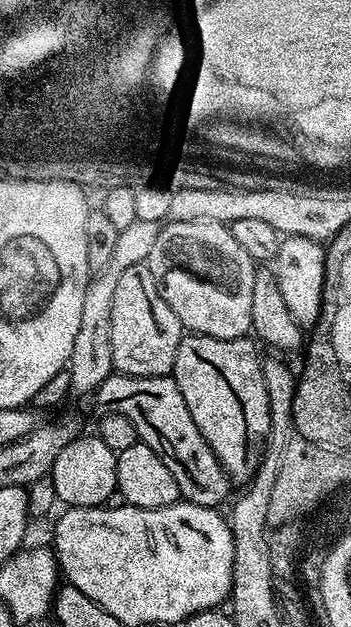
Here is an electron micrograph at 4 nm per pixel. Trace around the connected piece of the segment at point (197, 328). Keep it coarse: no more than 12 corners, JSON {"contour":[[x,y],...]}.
{"contour":[[173,220],[147,263],[186,333],[240,340],[258,269],[230,225]]}

